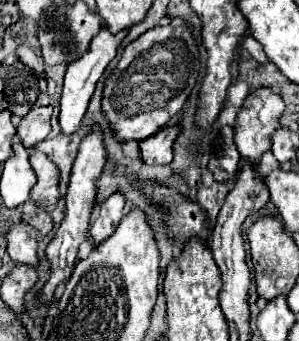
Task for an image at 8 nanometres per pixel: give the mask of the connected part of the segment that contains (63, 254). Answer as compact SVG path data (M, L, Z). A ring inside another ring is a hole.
M94 128L94 132L90 132L82 144L80 144L80 152L76 156L76 162L74 162L74 168L72 168L72 176L70 176L70 186L68 186L68 194L66 194L66 218L64 222L60 224L54 240L48 244L46 248L46 254L48 254L48 260L52 264L52 272L50 272L50 278L40 294L42 302L46 306L52 304L52 298L54 298L54 290L56 286L70 278L74 266L76 266L76 254L78 254L78 246L86 240L86 234L88 234L88 222L90 222L90 214L92 214L92 206L94 206L94 200L96 200L96 182L102 174L102 168L104 168L104 162L106 162L106 150L102 146L102 132L100 128Z

